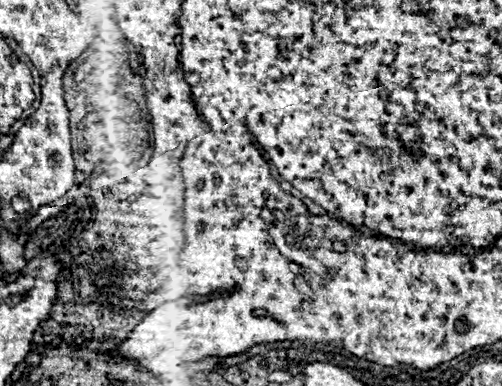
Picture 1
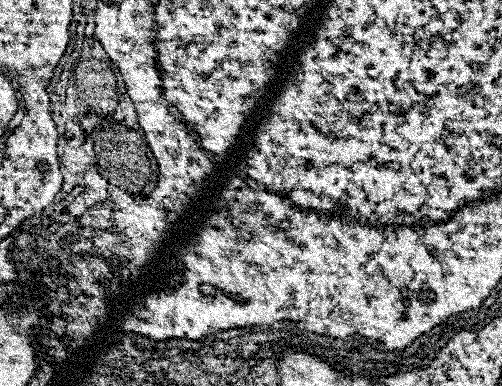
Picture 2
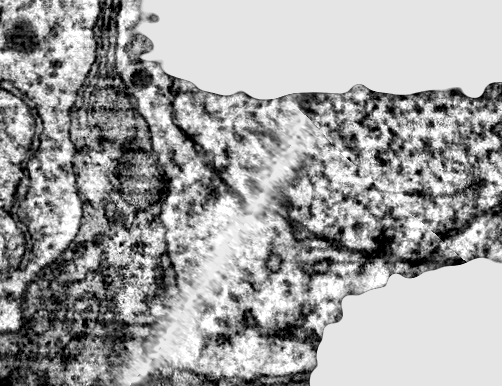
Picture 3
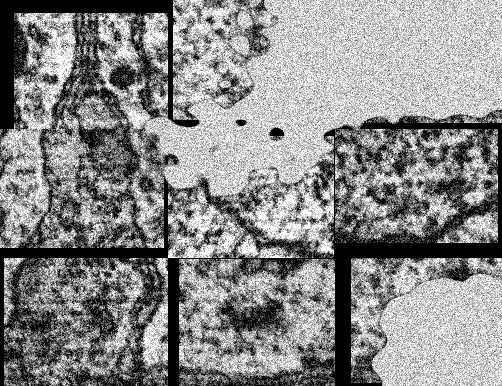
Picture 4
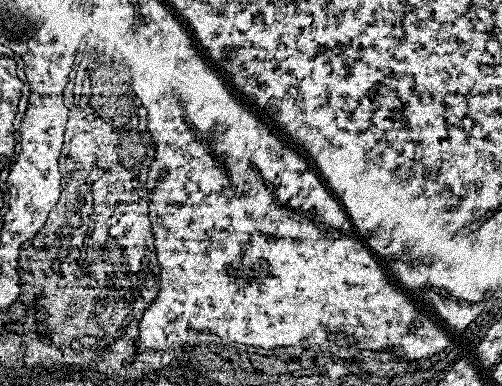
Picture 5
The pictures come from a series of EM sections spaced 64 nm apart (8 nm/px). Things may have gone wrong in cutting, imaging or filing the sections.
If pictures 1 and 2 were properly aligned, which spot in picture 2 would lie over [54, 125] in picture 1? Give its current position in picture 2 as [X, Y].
[42, 137]

